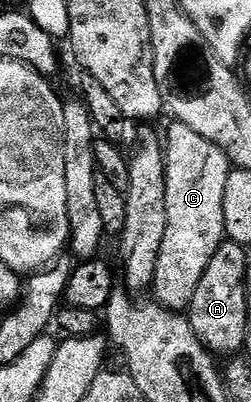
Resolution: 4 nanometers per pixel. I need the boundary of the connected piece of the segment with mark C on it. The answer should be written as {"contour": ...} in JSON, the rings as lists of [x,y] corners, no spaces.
{"contour":[[[177,123],[171,126],[164,133],[168,228],[164,230],[164,244],[160,247],[160,260],[156,263],[152,297],[166,309],[186,311],[192,303],[192,295],[196,295],[196,287],[200,287],[200,279],[204,279],[204,271],[208,271],[208,263],[212,263],[212,255],[216,255],[223,241],[227,240],[224,227],[224,191],[228,187],[232,166],[224,151],[216,147],[216,143],[204,139],[204,135],[196,135],[192,127]]]}

